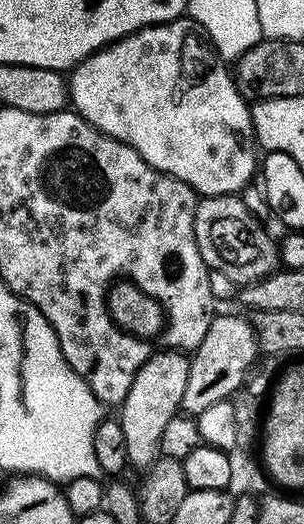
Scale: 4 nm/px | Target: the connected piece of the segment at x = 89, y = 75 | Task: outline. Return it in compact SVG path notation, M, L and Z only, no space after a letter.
M190 18L168 20L166 24L152 24L150 28L138 28L133 34L122 36L114 44L107 45L100 52L94 52L92 56L76 64L69 76L69 87L71 89L70 103L74 111L78 112L88 124L92 124L99 132L104 132L106 136L112 136L115 140L128 144L130 148L137 149L143 155L143 160L149 162L149 166L153 166L158 172L164 172L167 176L174 176L176 180L185 182L194 188L200 197L239 194L256 179L257 141L255 127L251 121L251 108L248 101L244 100L243 95L239 93L236 77L232 75L228 65L215 51L203 27L195 20Z

